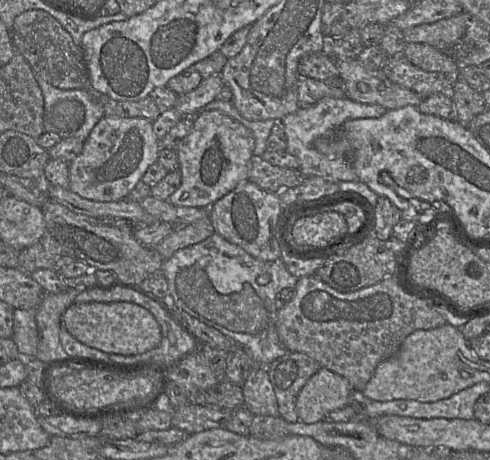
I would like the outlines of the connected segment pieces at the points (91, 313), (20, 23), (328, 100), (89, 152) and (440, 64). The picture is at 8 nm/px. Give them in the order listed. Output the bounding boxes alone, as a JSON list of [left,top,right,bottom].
[[62,302,162,355],[11,9,89,89],[281,97,387,182],[69,115,160,201],[403,43,460,78]]

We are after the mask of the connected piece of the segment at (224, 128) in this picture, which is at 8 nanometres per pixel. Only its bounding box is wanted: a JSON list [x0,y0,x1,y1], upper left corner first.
[168,110,255,208]

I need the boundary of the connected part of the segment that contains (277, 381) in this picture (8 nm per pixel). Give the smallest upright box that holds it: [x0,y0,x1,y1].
[265,351,322,423]

